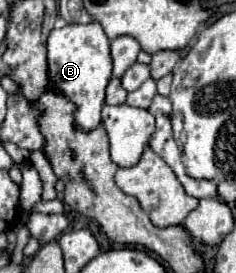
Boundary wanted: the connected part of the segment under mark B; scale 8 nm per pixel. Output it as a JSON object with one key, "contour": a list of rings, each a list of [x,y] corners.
{"contour":[[[97,21],[89,25],[65,25],[63,29],[53,29],[47,39],[47,63],[49,74],[49,89],[71,97],[75,103],[75,129],[77,131],[93,131],[101,123],[101,109],[105,103],[105,87],[111,79],[111,57],[109,57],[109,39]]]}

